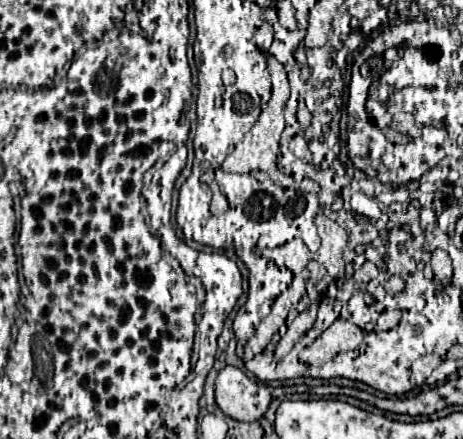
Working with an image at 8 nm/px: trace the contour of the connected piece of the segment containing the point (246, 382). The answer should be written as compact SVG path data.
M225 366L215 382L215 402L225 416L239 422L263 418L271 404L271 388L257 384L235 366Z

